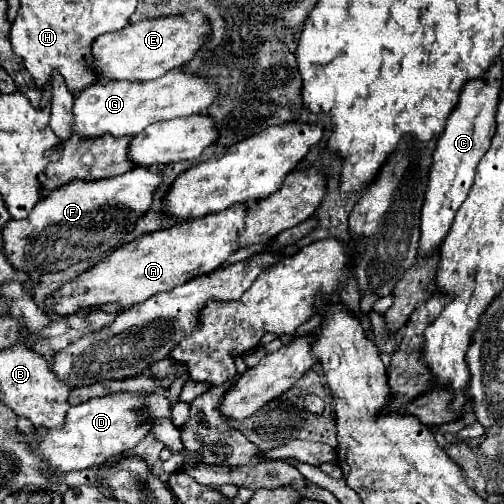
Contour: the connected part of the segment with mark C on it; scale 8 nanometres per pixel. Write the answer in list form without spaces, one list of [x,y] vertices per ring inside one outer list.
[[[500,58],[496,64],[484,72],[484,76],[476,80],[468,80],[464,84],[464,92],[460,92],[460,100],[448,116],[448,124],[438,140],[434,162],[428,172],[428,190],[422,206],[420,218],[420,252],[432,252],[448,234],[450,224],[454,220],[456,210],[466,200],[470,186],[474,184],[476,166],[482,160],[484,152],[488,152],[488,144],[492,140],[492,132],[496,130],[496,104],[500,100]]]

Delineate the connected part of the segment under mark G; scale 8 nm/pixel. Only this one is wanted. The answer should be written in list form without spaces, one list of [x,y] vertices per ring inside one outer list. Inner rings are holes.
[[[172,70],[150,82],[96,82],[74,98],[74,134],[82,138],[96,138],[106,132],[112,136],[136,136],[136,132],[142,132],[148,124],[206,112],[214,100],[216,82],[204,80],[204,76],[192,76],[184,70]]]

